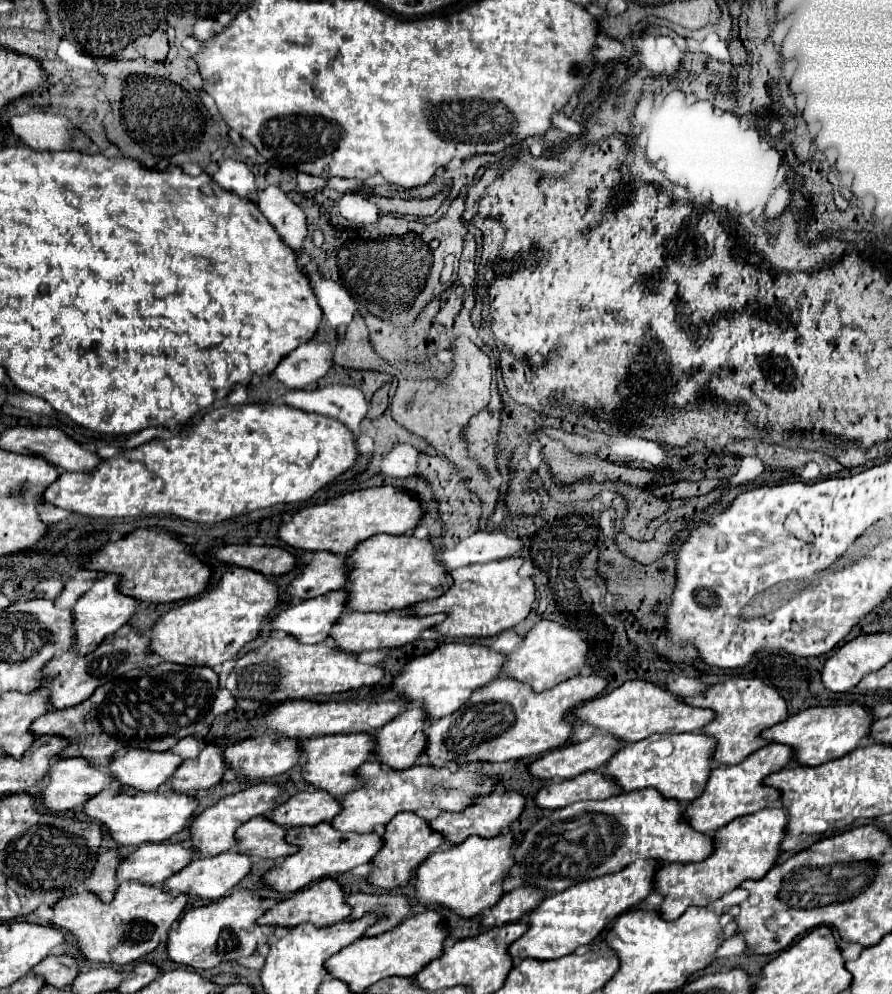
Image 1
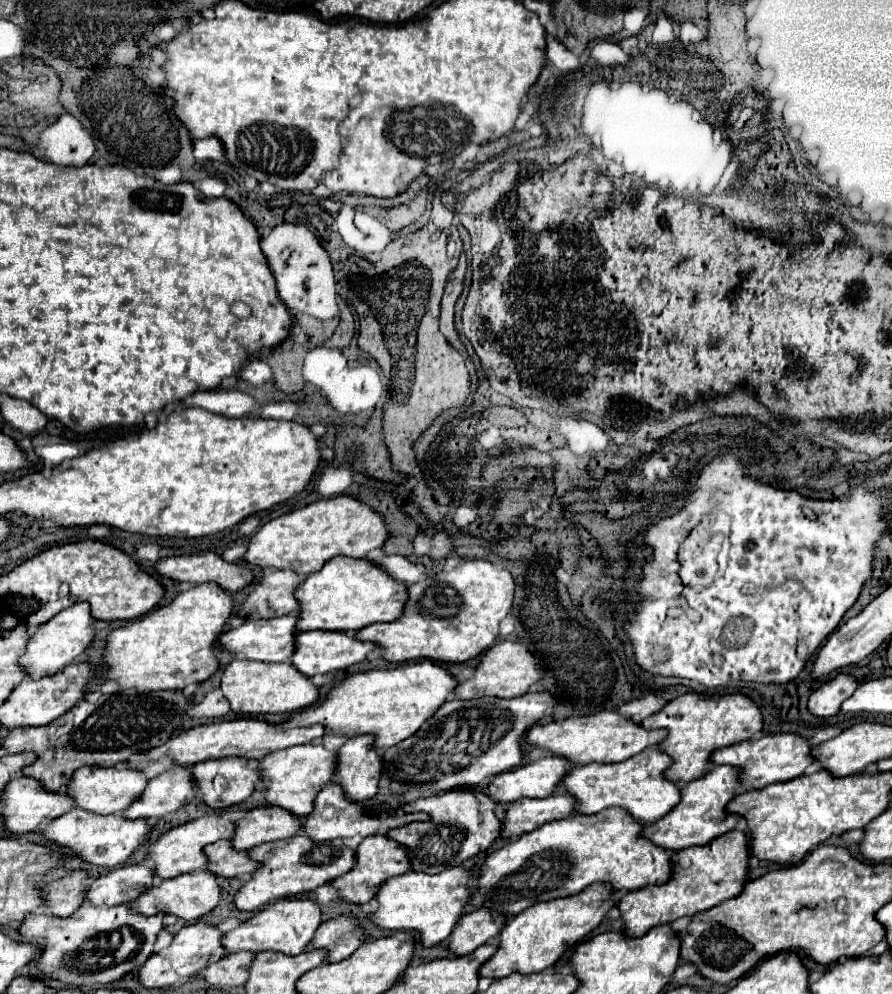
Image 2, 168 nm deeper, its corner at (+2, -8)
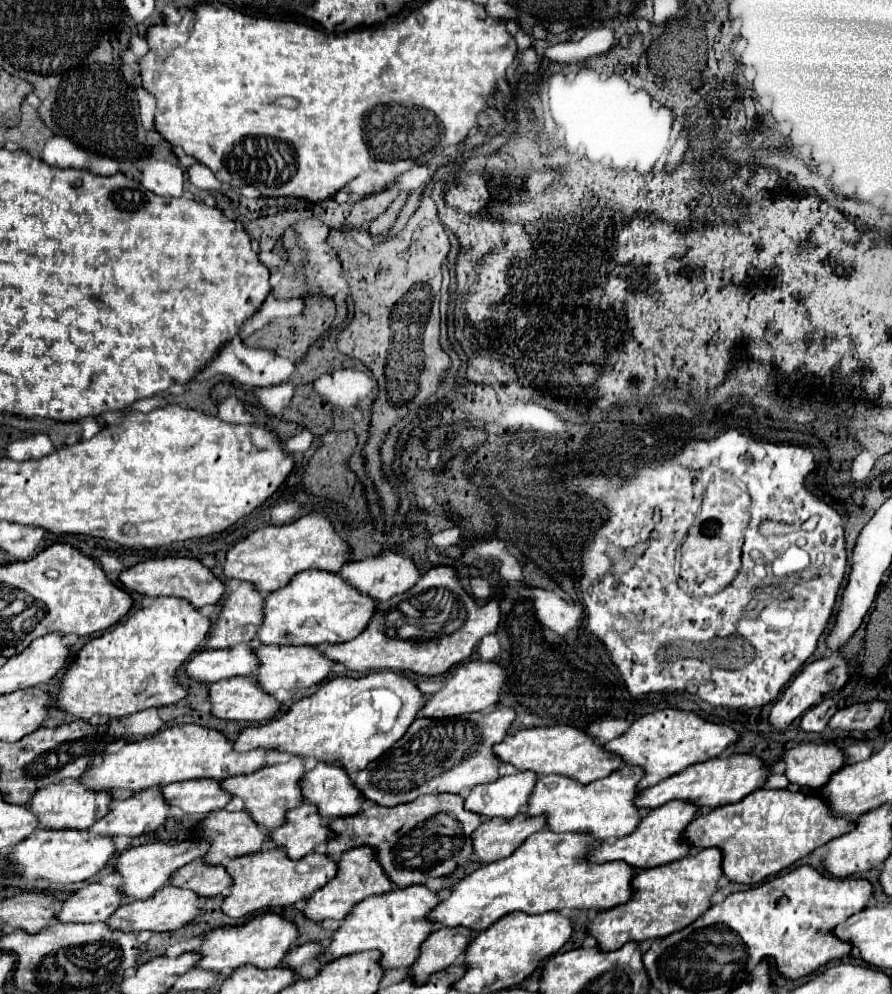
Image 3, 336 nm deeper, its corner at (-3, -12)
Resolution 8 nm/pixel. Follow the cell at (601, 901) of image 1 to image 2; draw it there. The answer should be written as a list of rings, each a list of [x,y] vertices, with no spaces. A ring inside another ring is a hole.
[[[588,886],[578,894],[556,898],[550,902],[538,902],[528,910],[508,918],[500,930],[498,950],[480,966],[478,974],[484,978],[506,978],[512,972],[534,974],[552,966],[570,946],[578,944],[588,932],[592,932],[608,914],[612,904],[608,898],[612,890],[608,886]]]

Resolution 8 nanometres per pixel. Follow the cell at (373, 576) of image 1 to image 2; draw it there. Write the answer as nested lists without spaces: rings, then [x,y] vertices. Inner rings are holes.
[[[336,556],[328,560],[318,572],[312,572],[306,576],[306,580],[294,590],[294,598],[298,602],[298,622],[296,622],[296,632],[306,632],[306,630],[360,630],[364,626],[376,624],[376,622],[390,622],[396,620],[402,612],[404,598],[406,598],[406,586],[392,580],[388,574],[382,574],[378,566],[372,566],[368,560],[356,560],[348,556]]]

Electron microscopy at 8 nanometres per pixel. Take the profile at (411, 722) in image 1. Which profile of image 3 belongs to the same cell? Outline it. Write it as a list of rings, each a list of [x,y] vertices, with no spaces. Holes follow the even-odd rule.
[[[319,762],[305,774],[305,778],[301,780],[301,788],[305,800],[315,804],[323,816],[351,816],[361,812],[365,804],[365,798],[361,798],[361,792],[357,790],[357,786],[353,786],[349,772],[339,762]]]

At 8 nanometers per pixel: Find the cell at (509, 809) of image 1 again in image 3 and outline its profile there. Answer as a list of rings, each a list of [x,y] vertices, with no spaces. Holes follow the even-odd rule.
[[[459,794],[421,796],[409,804],[397,804],[395,808],[371,806],[359,814],[329,822],[337,838],[327,842],[327,854],[341,858],[341,854],[351,848],[373,846],[389,878],[399,888],[407,888],[411,884],[425,884],[433,876],[449,876],[461,862],[467,862],[469,854],[473,854],[471,834],[481,822],[481,814],[465,810],[463,796]]]

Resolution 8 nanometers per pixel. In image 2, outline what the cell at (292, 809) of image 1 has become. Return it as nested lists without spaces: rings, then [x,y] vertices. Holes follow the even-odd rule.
[[[260,806],[252,808],[246,818],[234,820],[234,836],[230,846],[234,850],[248,850],[264,842],[284,840],[300,830],[300,818],[292,818],[286,810]]]

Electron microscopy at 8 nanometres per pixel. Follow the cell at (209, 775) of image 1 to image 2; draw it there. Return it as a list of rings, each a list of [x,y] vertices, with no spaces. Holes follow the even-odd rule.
[[[176,766],[148,780],[144,792],[122,812],[122,816],[128,820],[162,818],[192,802],[194,796],[196,790],[192,790],[192,778],[188,778],[188,770],[180,770],[180,766]]]

